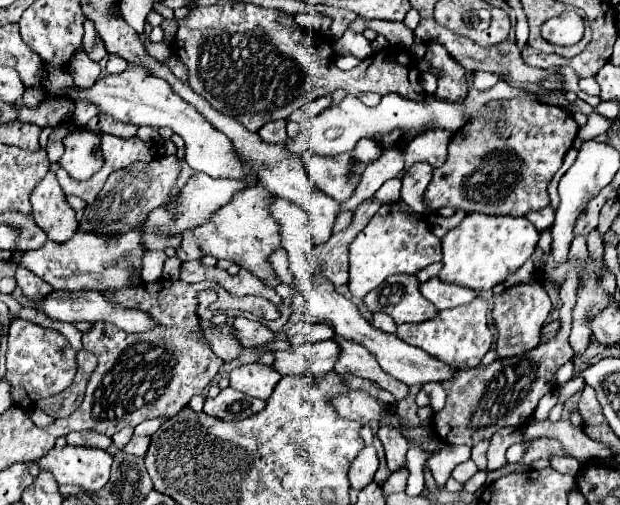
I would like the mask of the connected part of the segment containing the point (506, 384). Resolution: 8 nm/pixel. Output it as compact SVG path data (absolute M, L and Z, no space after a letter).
M570 270L566 282L560 288L560 330L558 334L538 344L534 350L522 356L494 360L488 366L476 366L470 370L456 370L452 378L442 380L442 388L448 392L446 406L440 414L432 418L432 430L444 438L448 444L466 444L474 446L484 438L492 438L492 434L502 426L524 426L532 416L534 408L538 406L540 398L556 388L556 370L566 364L574 350L568 342L570 326L572 326L572 308L574 308L574 294L578 288L578 270Z

